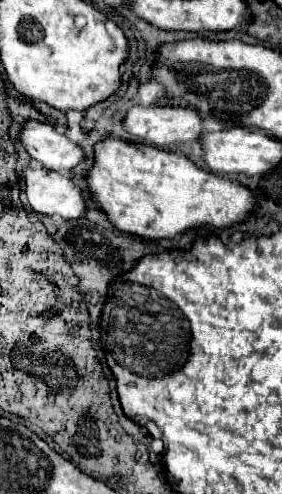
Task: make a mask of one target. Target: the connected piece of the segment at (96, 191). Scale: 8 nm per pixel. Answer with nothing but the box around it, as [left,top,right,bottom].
[87,137,257,239]

